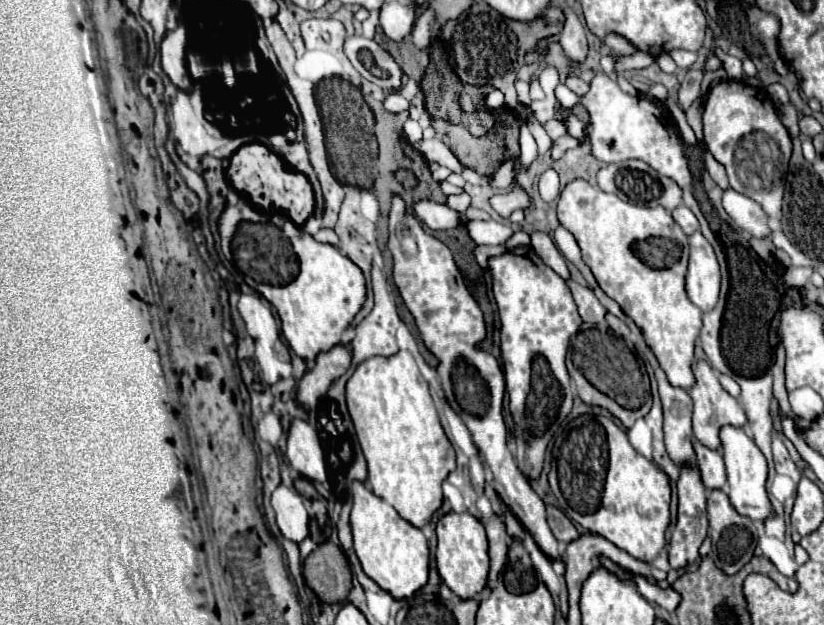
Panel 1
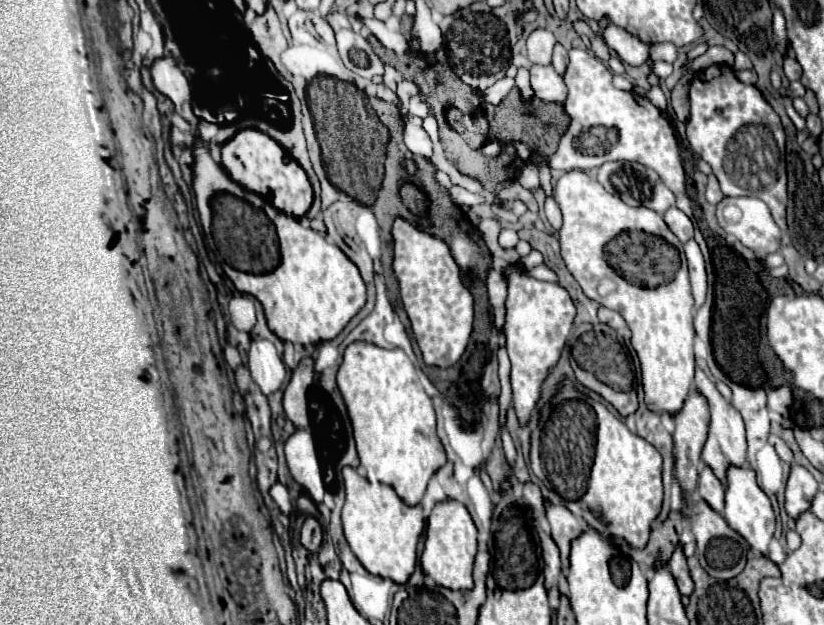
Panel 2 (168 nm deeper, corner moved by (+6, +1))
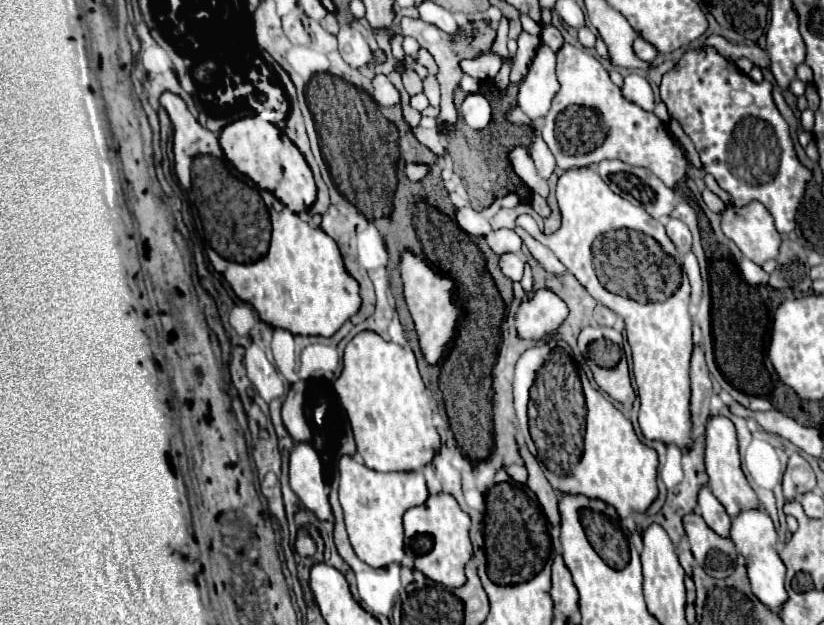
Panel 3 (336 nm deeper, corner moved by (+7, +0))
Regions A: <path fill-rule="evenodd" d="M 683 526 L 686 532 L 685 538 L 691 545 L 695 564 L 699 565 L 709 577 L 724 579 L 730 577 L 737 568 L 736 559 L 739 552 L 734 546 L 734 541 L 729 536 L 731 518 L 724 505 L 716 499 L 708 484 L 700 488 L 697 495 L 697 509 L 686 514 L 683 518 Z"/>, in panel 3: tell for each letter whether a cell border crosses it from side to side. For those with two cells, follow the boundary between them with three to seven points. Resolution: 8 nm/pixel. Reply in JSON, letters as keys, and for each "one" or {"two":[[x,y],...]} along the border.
{"A":{"two":[[697,508],[703,520],[713,530],[722,536],[728,536]]}}

